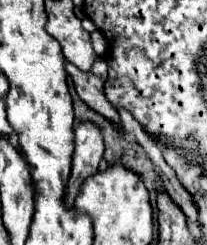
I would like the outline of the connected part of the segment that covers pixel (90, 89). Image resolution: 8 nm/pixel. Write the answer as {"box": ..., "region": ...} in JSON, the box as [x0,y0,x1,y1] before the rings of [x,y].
{"box":[66,57,120,125],"region":[[[98,57],[92,63],[92,69],[88,73],[84,73],[82,69],[76,69],[76,65],[70,65],[70,61],[66,61],[66,73],[72,77],[76,93],[88,107],[102,113],[112,123],[120,125],[118,111],[104,97],[104,81],[106,81],[108,73],[106,73],[106,61],[102,57]]]}

